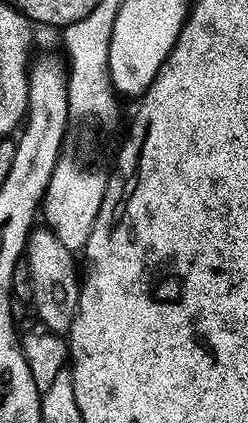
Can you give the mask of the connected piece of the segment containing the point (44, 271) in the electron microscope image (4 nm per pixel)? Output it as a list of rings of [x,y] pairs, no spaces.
[[[47,227],[32,228],[27,239],[25,262],[28,275],[31,278],[33,295],[30,304],[35,307],[35,313],[44,330],[53,334],[63,335],[70,330],[75,321],[75,312],[79,309],[79,291],[81,288],[80,274],[75,274],[76,254],[66,249],[57,235]]]

